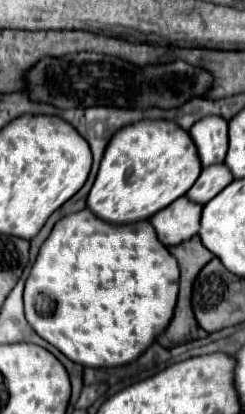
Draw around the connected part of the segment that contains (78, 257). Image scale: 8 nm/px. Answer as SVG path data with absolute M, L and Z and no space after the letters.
M83 209L79 213L71 213L71 215L67 215L67 217L63 217L61 221L55 223L51 235L41 245L37 261L31 267L31 273L29 273L27 283L25 283L23 303L25 303L27 323L33 327L33 331L39 337L43 337L47 343L57 347L67 359L71 359L73 363L85 365L85 367L117 367L117 365L127 365L127 363L135 361L155 341L155 337L169 325L171 315L173 315L173 307L175 307L175 301L177 301L177 291L179 291L177 261L165 249L165 245L157 239L155 229L151 227L149 221L137 221L137 223L129 223L129 225L109 225L109 223L97 219L89 209Z

